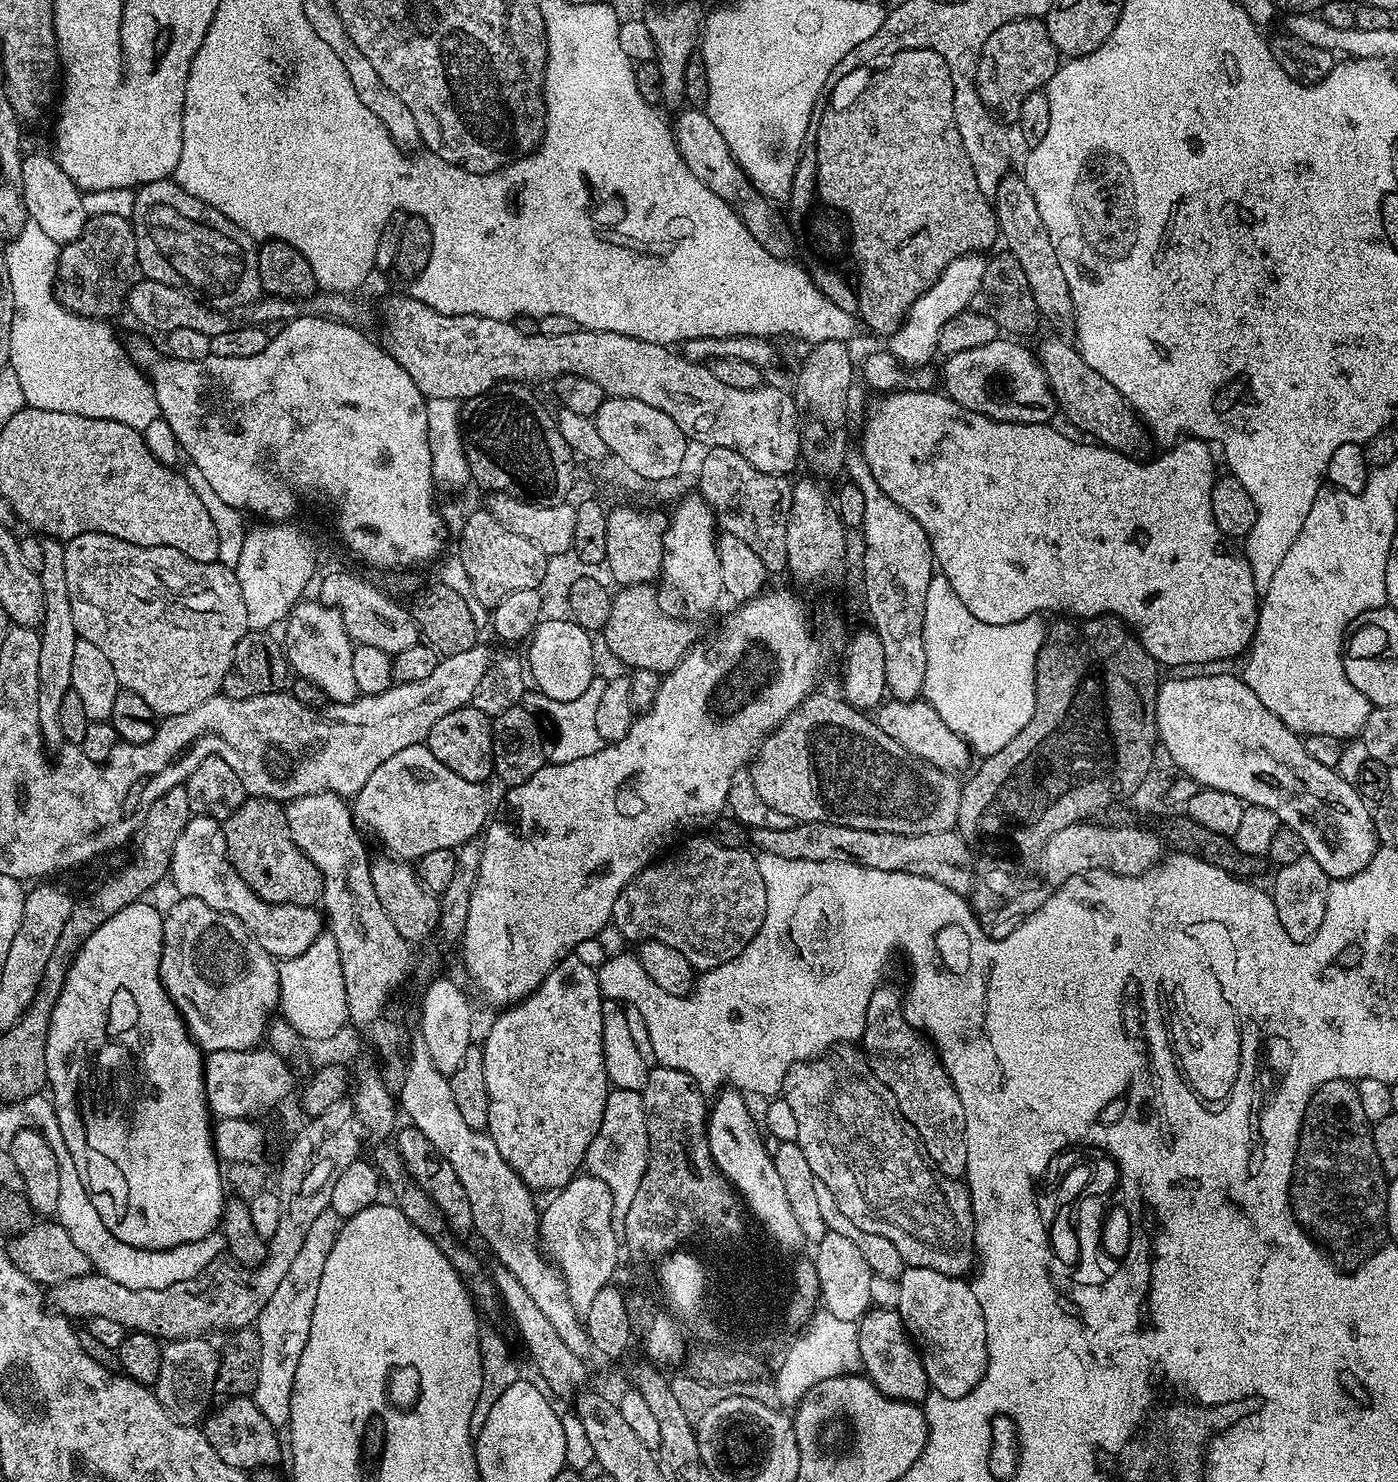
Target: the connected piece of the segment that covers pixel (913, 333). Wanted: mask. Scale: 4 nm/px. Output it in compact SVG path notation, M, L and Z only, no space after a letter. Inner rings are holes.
M983 255L959 256L944 267L944 273L913 302L897 332L887 341L887 351L895 354L905 365L924 366L938 352L938 334L954 314L965 311L971 305L978 286L982 286L982 274L986 260Z

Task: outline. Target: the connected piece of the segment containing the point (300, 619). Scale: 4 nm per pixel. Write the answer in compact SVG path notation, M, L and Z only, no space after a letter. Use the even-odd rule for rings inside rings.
M301 599L288 615L283 629L282 644L286 649L291 671L297 677L309 679L317 684L326 694L329 701L345 704L357 699L352 650L354 642L348 637L346 626L336 608L320 603L319 599Z

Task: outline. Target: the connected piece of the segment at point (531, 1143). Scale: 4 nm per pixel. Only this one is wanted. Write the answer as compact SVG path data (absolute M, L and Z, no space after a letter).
M569 954L550 970L550 974L525 1000L519 1004L505 1007L504 1012L488 1028L488 1037L482 1040L484 1065L486 1066L486 1090L490 1094L490 1122L486 1129L492 1137L494 1146L498 1146L498 1154L506 1158L506 1162L522 1178L522 1182L537 1193L559 1190L567 1186L585 1167L588 1147L594 1142L594 1134L598 1134L598 1126L602 1126L602 1114L606 1110L606 1098L610 1091L607 1078L606 1062L603 1060L602 1006L605 997L600 990L596 977L597 969L586 966L586 962L578 962L574 954Z

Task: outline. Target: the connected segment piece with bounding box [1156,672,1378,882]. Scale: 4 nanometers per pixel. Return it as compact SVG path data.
M1216 672L1213 676L1180 676L1177 680L1167 680L1165 679L1156 689L1156 735L1158 744L1163 751L1164 748L1168 751L1169 758L1193 780L1193 785L1202 788L1213 788L1214 790L1226 790L1237 796L1239 800L1243 800L1245 805L1266 806L1266 810L1274 810L1274 814L1280 819L1281 825L1286 828L1293 828L1299 834L1304 843L1305 853L1312 856L1314 862L1318 862L1318 866L1322 866L1322 870L1326 870L1326 874L1333 881L1339 882L1342 878L1351 880L1364 870L1370 862L1370 858L1377 855L1378 841L1369 805L1360 796L1355 783L1344 780L1336 768L1323 765L1318 762L1317 758L1311 757L1307 753L1303 739L1297 733L1291 732L1273 712L1266 710L1266 706L1262 706L1262 702L1258 702L1258 694L1254 694L1254 690L1250 690L1250 686L1246 686L1246 682L1239 675L1231 676L1228 672Z

